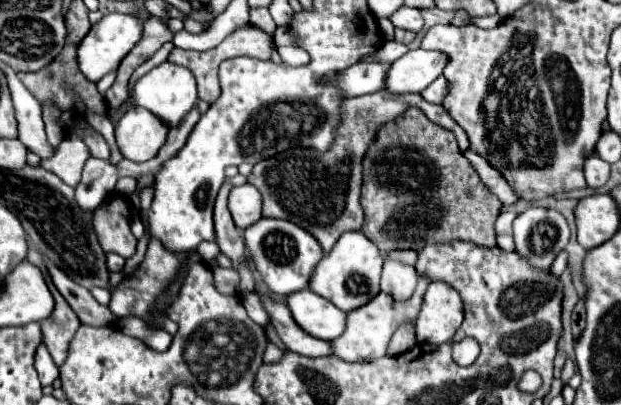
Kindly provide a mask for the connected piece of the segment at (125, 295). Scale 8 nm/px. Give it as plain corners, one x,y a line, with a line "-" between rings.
151,240
149,246
147,246
147,252
145,252
145,258
143,262
135,268
135,272
131,276
127,276
125,280
121,280
119,286
115,286
111,290
111,302
109,302
109,310
117,316
117,318
123,318
123,316
139,316
143,318
147,324
153,324
153,318
155,318
155,312
153,312
153,304
155,304
155,298
163,292
163,288
175,278
181,262
185,260
187,254
171,254
169,250
163,248
163,244
159,240

